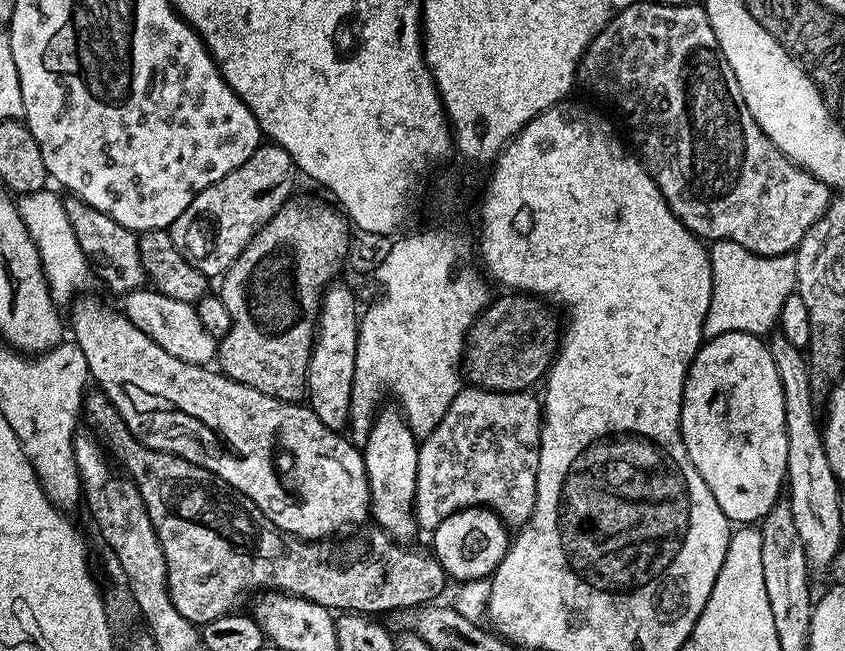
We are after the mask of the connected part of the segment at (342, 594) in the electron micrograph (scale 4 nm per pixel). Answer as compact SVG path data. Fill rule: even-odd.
M92 390L85 395L82 405L87 427L106 446L111 459L115 461L126 476L136 484L145 503L146 514L157 534L157 542L161 544L168 567L168 592L170 602L183 618L192 624L203 626L219 616L229 615L244 600L247 592L259 593L261 590L275 590L286 595L308 599L337 613L397 612L419 608L422 604L430 604L441 599L446 577L444 567L436 561L431 551L420 548L408 548L407 543L393 540L379 526L361 527L352 536L352 540L344 540L341 544L332 538L323 540L299 540L289 536L246 494L234 490L225 480L218 478L210 470L198 466L194 462L186 462L186 458L178 458L174 454L159 452L147 448L126 426L126 422L118 414L118 410L103 392Z

